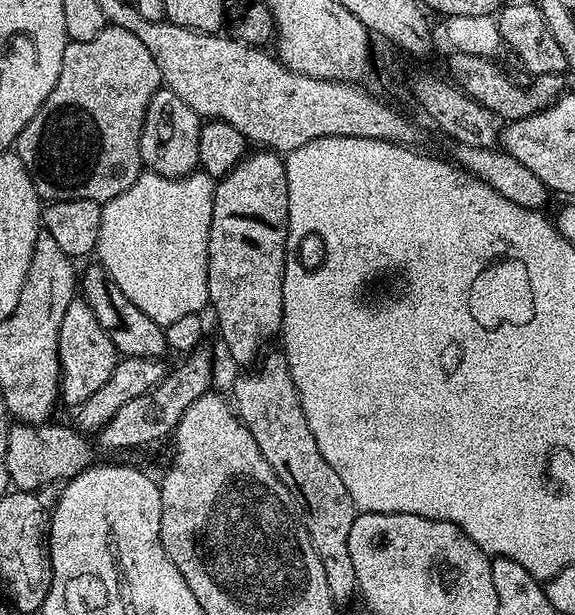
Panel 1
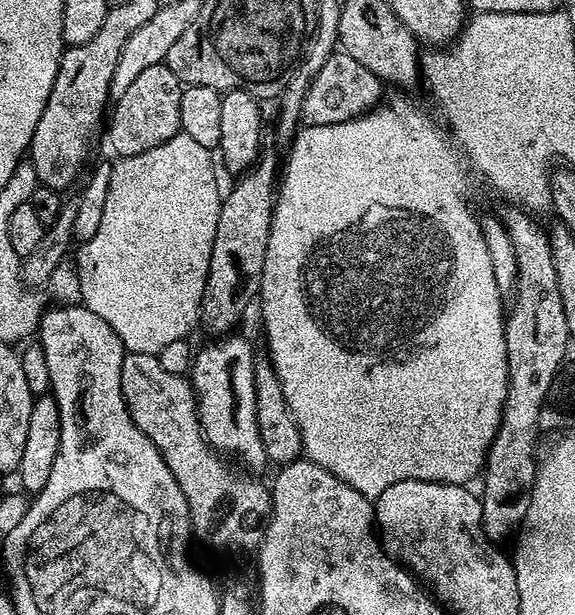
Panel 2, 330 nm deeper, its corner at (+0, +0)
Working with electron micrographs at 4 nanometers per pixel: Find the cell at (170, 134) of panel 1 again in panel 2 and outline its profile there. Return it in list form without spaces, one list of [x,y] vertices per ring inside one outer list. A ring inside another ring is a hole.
[[[167,63],[149,66],[143,74],[138,74],[126,94],[111,105],[106,120],[108,144],[112,147],[113,157],[146,154],[146,150],[154,150],[154,146],[162,146],[162,142],[181,135],[178,110],[182,107],[183,93],[179,78],[168,69]]]

